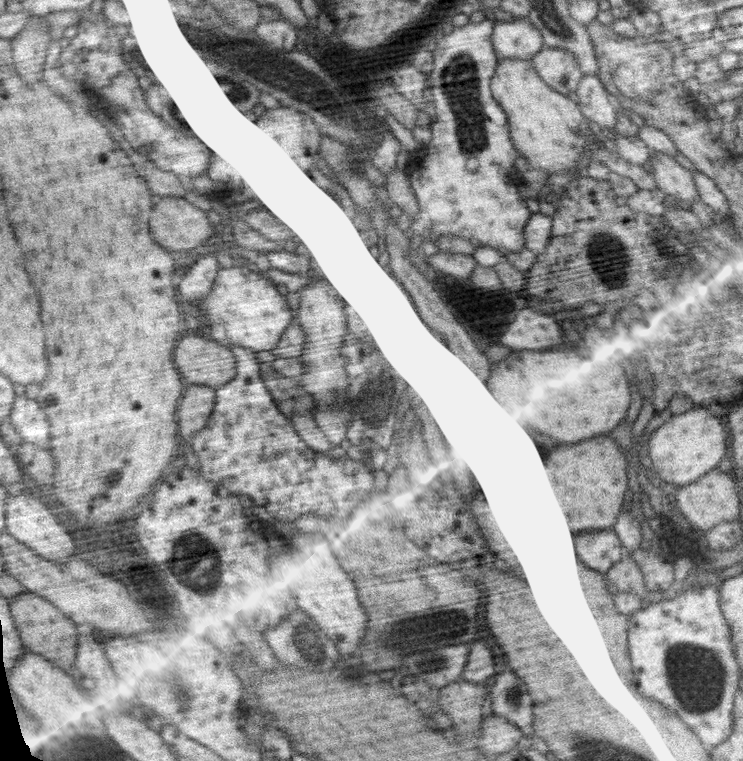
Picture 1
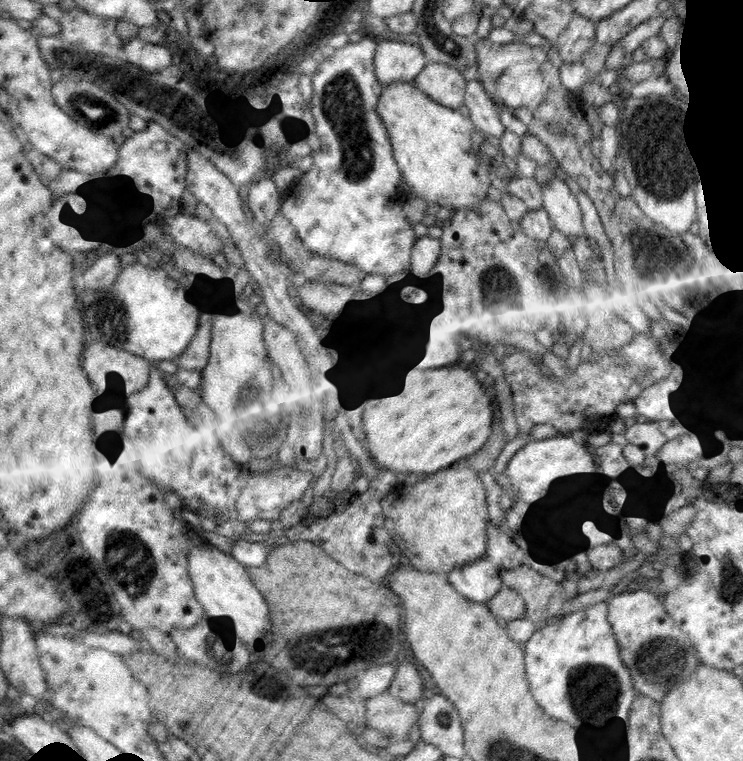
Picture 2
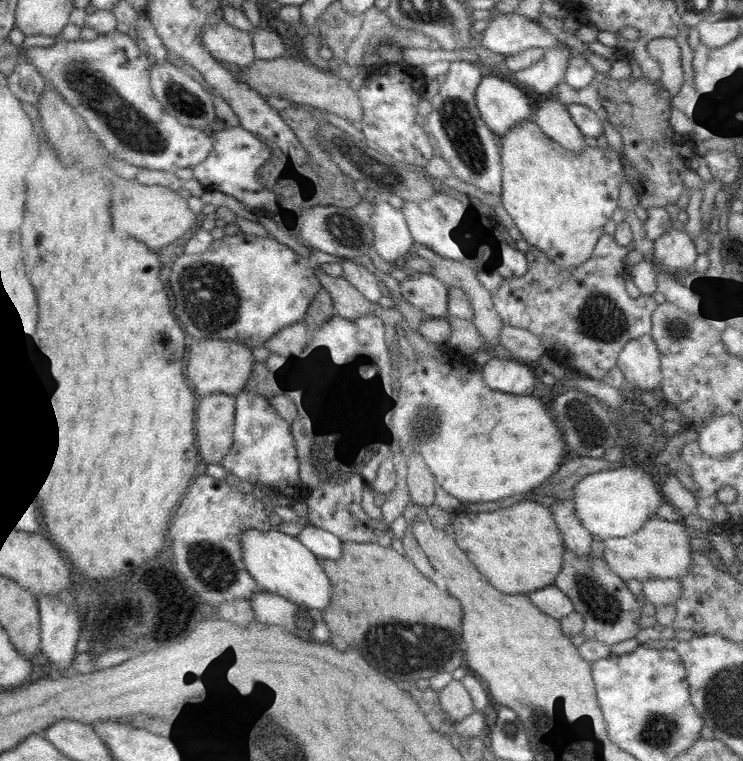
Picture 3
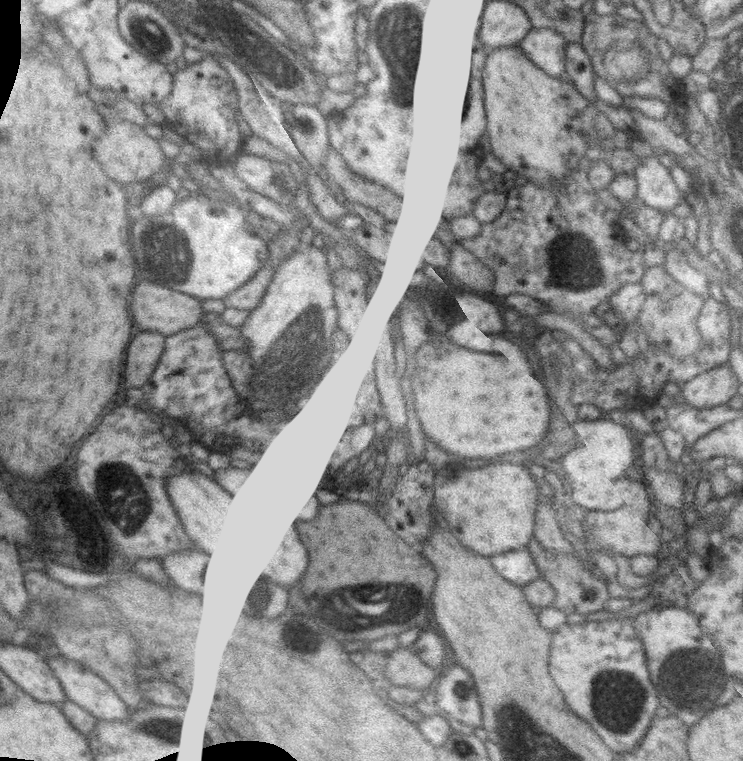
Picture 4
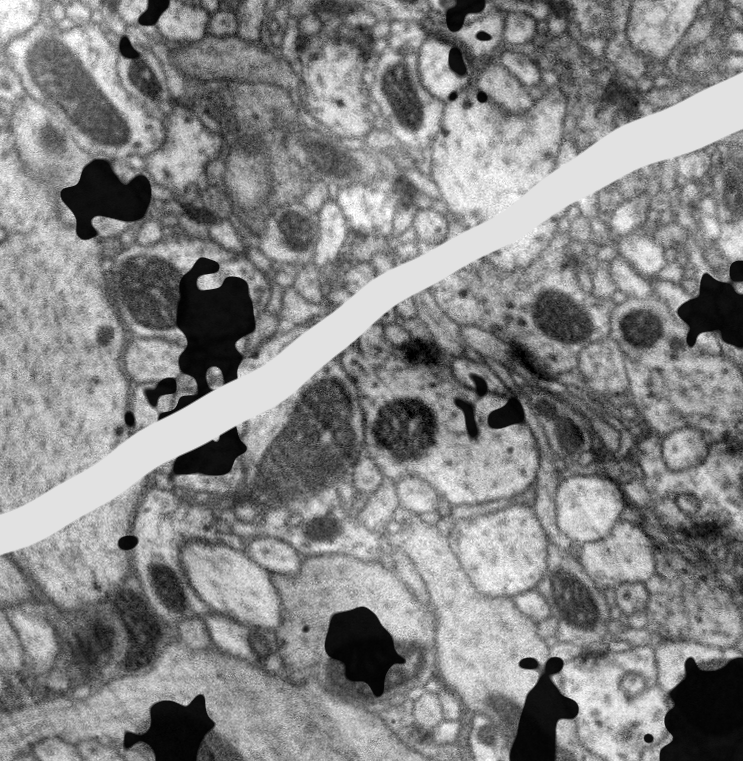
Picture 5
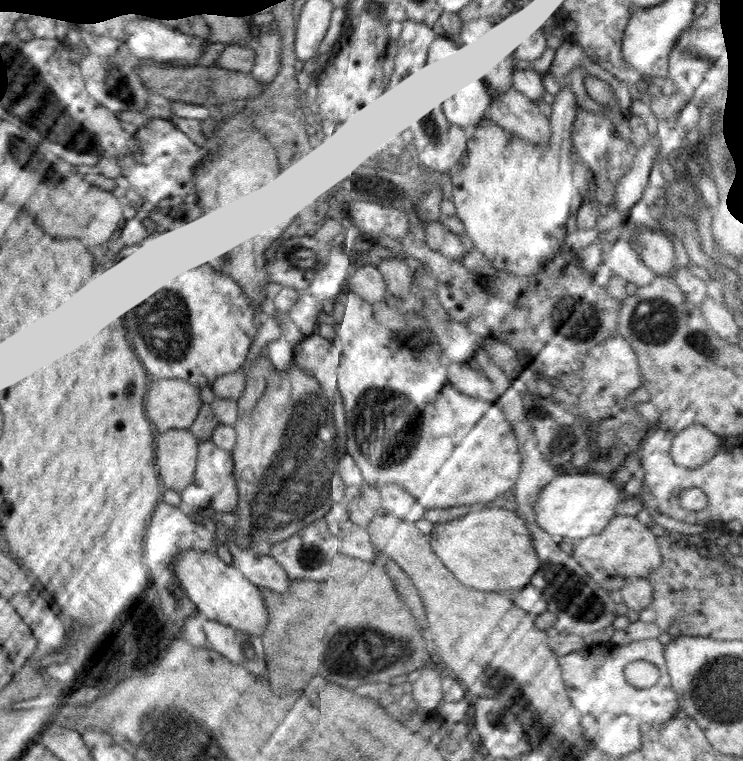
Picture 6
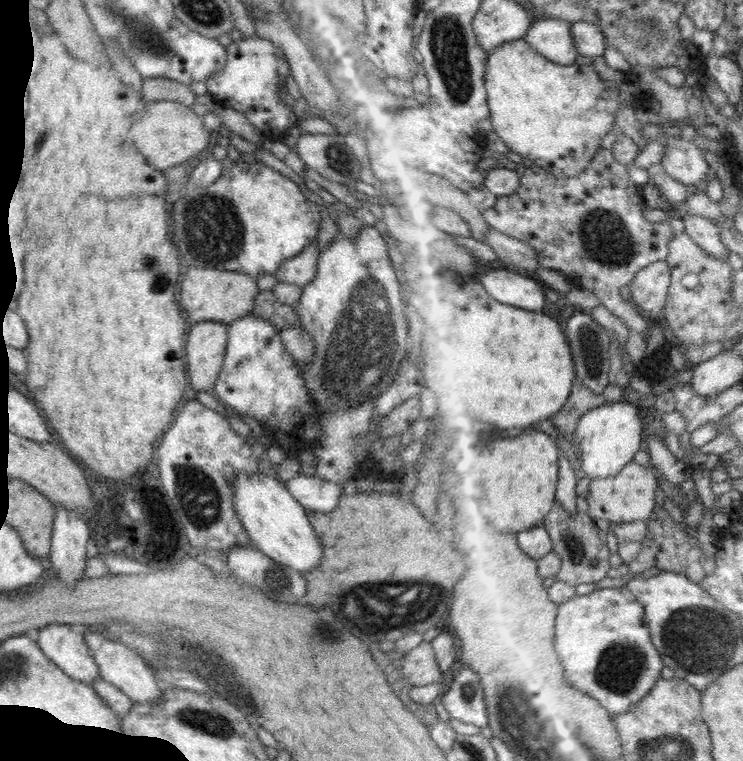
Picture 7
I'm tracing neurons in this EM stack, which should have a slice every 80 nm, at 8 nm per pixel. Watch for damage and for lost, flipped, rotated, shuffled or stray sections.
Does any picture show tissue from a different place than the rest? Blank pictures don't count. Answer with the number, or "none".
none

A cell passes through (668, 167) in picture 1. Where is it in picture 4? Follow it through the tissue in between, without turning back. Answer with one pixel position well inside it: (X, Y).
(655, 187)

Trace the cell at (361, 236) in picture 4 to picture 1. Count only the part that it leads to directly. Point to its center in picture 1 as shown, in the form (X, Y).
(453, 265)

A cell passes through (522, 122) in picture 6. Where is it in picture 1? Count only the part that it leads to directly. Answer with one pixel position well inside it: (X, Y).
(559, 71)

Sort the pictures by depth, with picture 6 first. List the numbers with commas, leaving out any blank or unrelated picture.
6, 5, 3, 7, 4, 2, 1

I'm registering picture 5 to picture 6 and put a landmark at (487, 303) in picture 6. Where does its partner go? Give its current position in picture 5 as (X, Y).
(478, 301)

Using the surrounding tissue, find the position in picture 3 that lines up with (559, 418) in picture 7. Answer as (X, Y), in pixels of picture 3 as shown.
(553, 485)

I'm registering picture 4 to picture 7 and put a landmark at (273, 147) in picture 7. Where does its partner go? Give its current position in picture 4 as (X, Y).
(218, 174)

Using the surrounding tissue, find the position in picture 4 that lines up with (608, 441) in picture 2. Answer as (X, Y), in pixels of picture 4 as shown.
(655, 426)

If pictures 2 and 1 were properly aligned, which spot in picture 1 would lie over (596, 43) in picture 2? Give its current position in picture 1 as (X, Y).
(716, 42)

